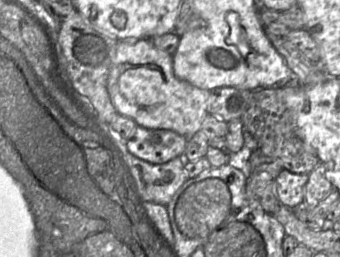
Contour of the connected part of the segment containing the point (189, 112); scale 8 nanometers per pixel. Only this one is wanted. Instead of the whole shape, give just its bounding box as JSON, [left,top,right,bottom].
[107,38,209,137]

